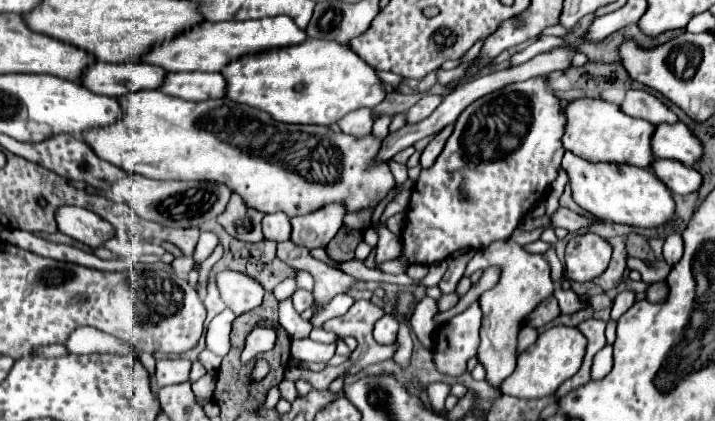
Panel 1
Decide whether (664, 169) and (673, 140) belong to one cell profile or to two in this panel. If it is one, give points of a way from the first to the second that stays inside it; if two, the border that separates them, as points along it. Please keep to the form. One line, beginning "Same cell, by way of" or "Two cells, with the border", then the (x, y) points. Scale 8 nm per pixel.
Two cells, with the border (655, 158), (678, 160), (678, 162), (681, 162), (686, 166), (693, 167)

